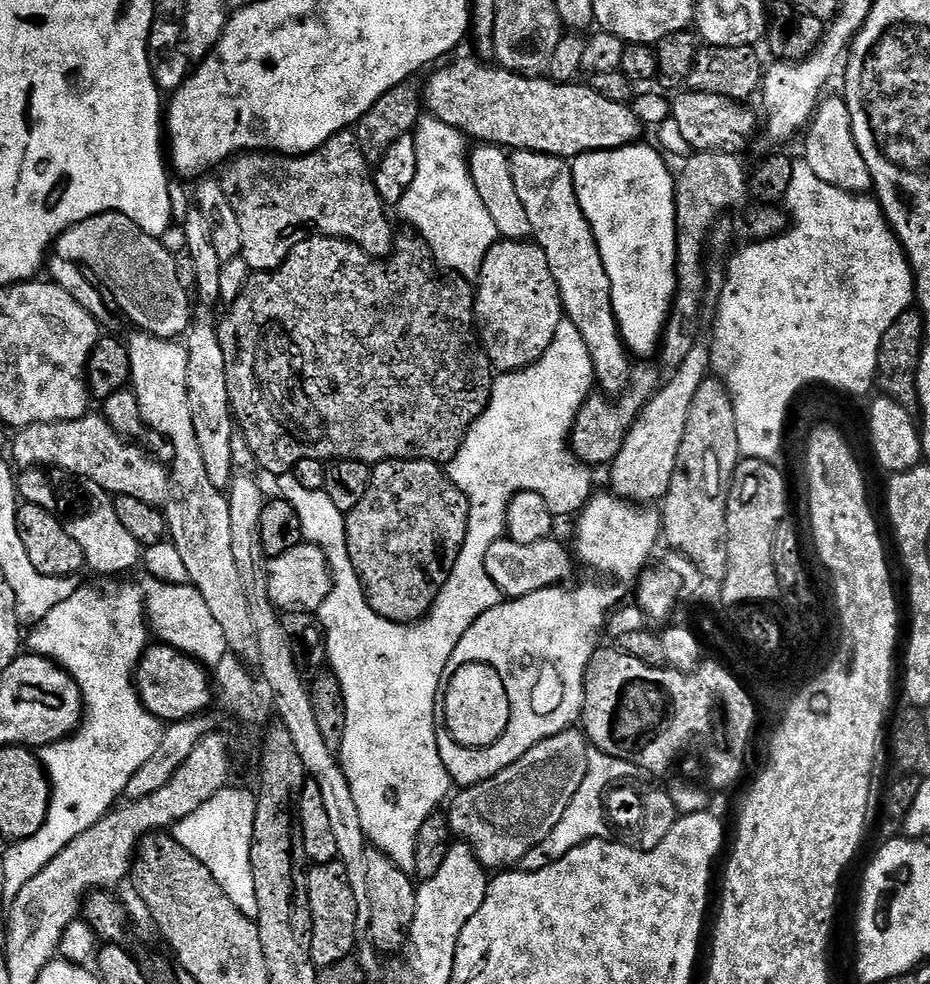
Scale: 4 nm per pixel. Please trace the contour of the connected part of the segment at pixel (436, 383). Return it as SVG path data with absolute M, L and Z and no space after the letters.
M404 230L404 232L395 237L394 251L391 256L384 258L373 258L370 254L366 254L359 248L357 244L351 244L348 240L339 240L333 236L321 236L313 234L307 238L301 238L296 241L294 250L290 250L288 257L284 259L283 264L274 272L252 272L249 275L245 288L241 292L234 303L227 305L225 316L218 324L220 333L220 345L222 346L222 354L226 358L226 390L230 390L230 406L232 407L232 415L235 423L238 425L239 431L245 437L249 444L250 450L253 452L255 463L266 471L273 472L276 478L285 474L291 473L303 459L318 459L323 462L330 460L357 460L369 466L375 466L386 462L387 460L430 460L437 462L447 462L458 454L458 450L462 446L462 442L466 438L468 431L472 429L472 424L479 416L484 413L488 405L488 399L492 393L492 382L494 379L494 369L491 362L488 361L488 356L484 353L484 347L480 344L480 337L476 330L476 297L474 288L469 281L463 280L457 276L455 272L441 270L436 261L432 258L432 252L428 249L428 243L417 236L415 231Z

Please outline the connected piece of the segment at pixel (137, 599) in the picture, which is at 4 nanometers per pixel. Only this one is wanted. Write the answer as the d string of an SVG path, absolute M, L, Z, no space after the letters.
M100 580L97 584L81 583L66 602L54 606L42 622L38 622L27 633L26 648L29 653L45 656L59 664L65 672L69 672L78 686L84 699L84 715L80 727L71 736L56 740L53 744L45 744L39 749L38 757L52 786L52 797L46 814L46 822L42 822L42 830L25 840L17 840L11 845L8 853L2 856L5 864L5 897L11 898L55 858L78 838L78 834L86 834L90 826L98 823L117 807L116 799L123 797L127 783L134 778L138 770L151 758L158 744L162 742L165 725L140 700L136 690L136 670L140 667L140 659L150 643L148 615L144 612L144 594L139 587L127 584L124 580Z

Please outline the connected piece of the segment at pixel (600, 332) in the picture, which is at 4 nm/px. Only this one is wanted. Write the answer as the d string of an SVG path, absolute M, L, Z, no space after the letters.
M525 152L519 158L521 160L518 158L512 160L514 187L518 189L518 198L522 198L522 206L526 206L534 243L540 247L542 254L546 254L546 262L550 262L550 274L554 274L554 282L558 282L565 317L570 322L574 322L574 326L578 326L578 334L582 334L582 342L586 342L586 350L590 350L596 375L595 383L599 391L604 394L623 393L628 385L630 354L624 347L618 322L614 318L610 278L606 278L606 266L602 266L602 254L598 254L598 246L594 242L590 222L586 222L582 214L582 206L578 202L572 167L567 159L559 156L542 156L535 152Z

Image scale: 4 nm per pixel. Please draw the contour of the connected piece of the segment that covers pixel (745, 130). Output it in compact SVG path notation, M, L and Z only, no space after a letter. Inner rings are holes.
M691 90L681 91L670 102L670 116L678 124L689 149L696 152L720 152L741 155L748 146L748 138L756 130L756 116L739 101L722 95Z

